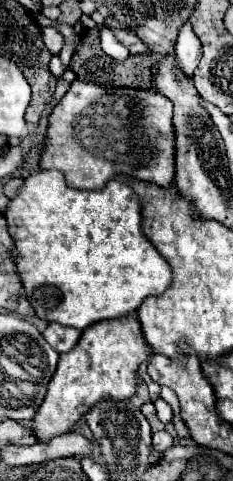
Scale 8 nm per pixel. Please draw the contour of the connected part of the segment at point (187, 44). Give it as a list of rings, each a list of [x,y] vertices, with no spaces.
[[[189,21],[183,23],[183,27],[179,29],[179,37],[175,43],[175,55],[177,55],[179,67],[183,69],[183,73],[191,77],[195,67],[201,61],[201,43]]]

